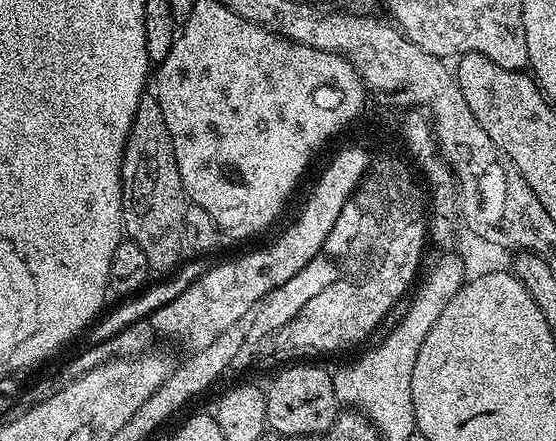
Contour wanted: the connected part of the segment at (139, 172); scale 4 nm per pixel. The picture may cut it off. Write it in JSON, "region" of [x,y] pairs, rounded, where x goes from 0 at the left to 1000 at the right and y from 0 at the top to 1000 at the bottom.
{"region":[[[257,213],[219,349],[219,522],[232,549],[252,556],[272,617],[306,619],[322,603],[320,585],[331,578],[327,531],[336,467],[291,249],[275,213]]]}

